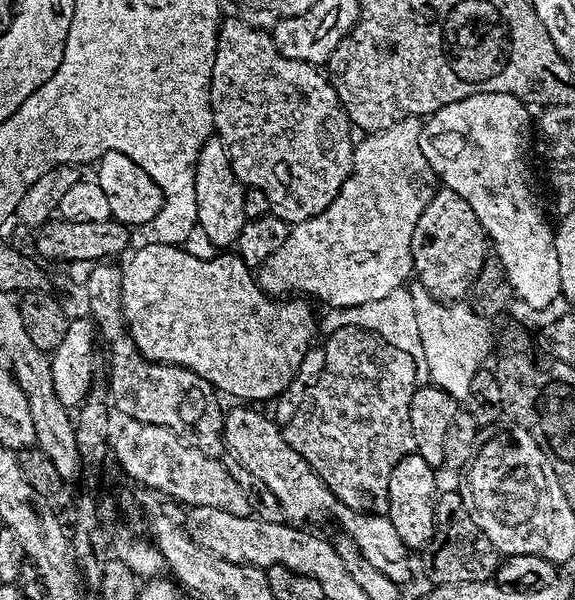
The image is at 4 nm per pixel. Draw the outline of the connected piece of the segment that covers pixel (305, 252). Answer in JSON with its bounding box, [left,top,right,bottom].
[269,116,437,308]

